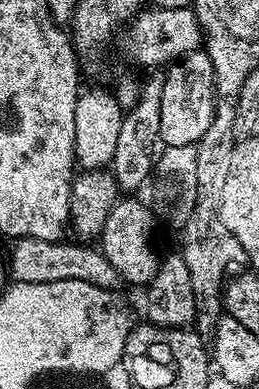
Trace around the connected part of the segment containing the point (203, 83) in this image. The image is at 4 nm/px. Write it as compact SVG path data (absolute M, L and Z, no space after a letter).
M205 51L190 52L165 70L164 95L160 95L160 141L163 146L197 145L214 118L216 86L214 68Z

